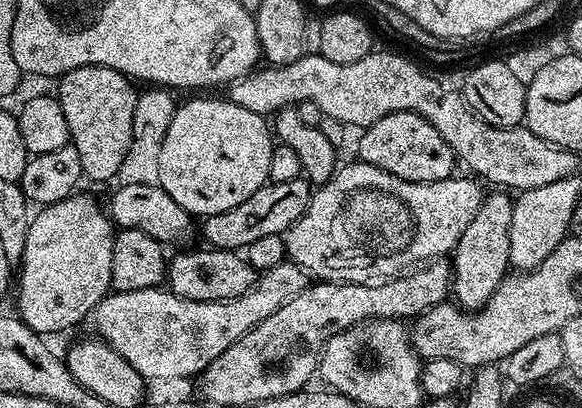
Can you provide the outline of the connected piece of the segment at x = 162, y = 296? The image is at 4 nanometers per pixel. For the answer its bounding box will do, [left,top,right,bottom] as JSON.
[88,261,308,381]

